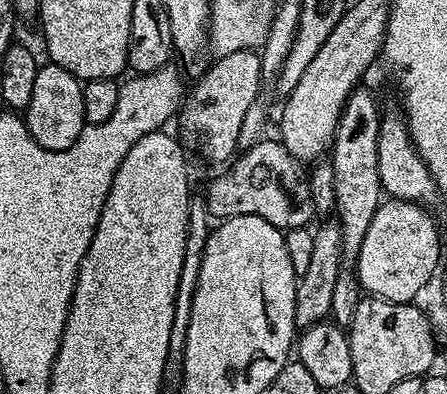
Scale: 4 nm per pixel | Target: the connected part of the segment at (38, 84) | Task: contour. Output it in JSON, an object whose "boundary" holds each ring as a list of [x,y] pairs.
{"boundary":[[[50,62],[37,70],[33,86],[33,98],[25,109],[29,134],[45,150],[65,150],[77,142],[85,123],[85,98],[83,84],[69,70]]]}

